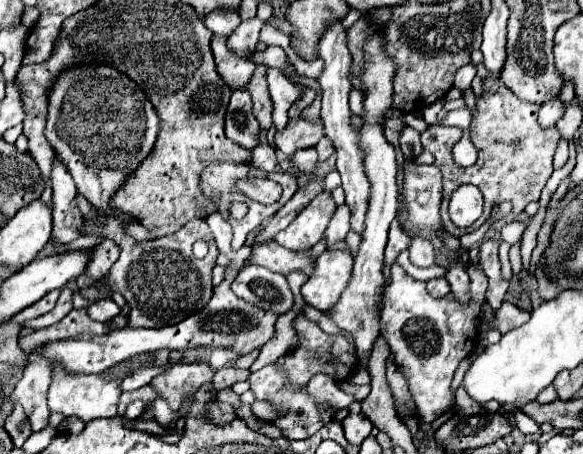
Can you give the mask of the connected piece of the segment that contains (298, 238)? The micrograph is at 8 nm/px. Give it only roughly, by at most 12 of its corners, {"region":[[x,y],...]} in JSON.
{"region":[[322,191],[274,241],[294,251],[322,239],[336,207]]}

